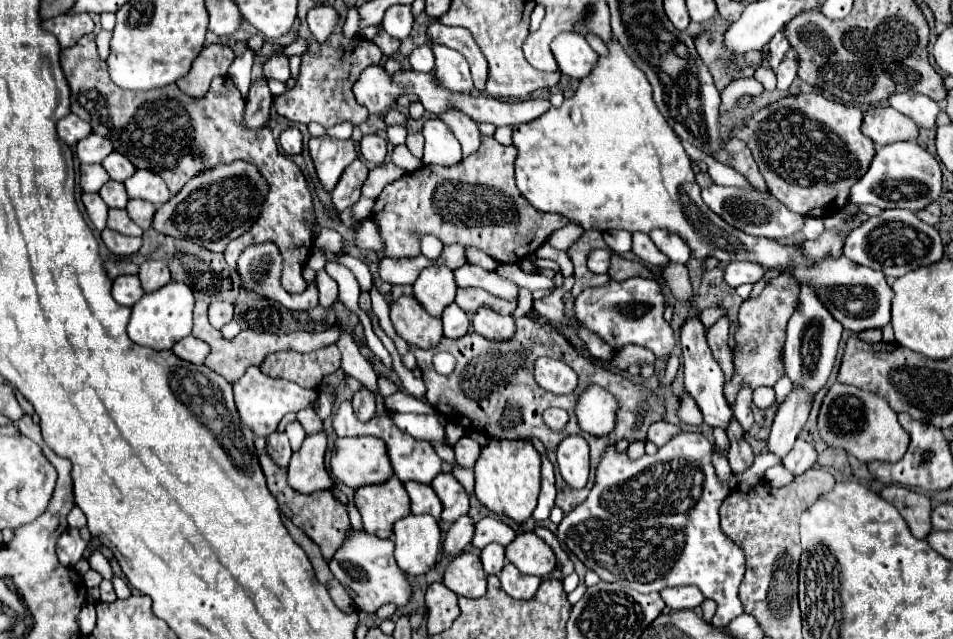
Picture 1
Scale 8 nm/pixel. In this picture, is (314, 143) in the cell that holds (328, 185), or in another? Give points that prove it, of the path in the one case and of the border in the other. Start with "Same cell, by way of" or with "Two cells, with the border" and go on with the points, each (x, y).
Same cell, by way of (316, 159)

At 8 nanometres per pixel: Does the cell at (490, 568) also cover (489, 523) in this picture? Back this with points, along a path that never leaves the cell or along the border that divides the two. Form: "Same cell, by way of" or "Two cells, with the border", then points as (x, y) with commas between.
Two cells, with the border (479, 552), (483, 550), (485, 546), (488, 546), (492, 543), (497, 543), (500, 544), (502, 547), (505, 547)

